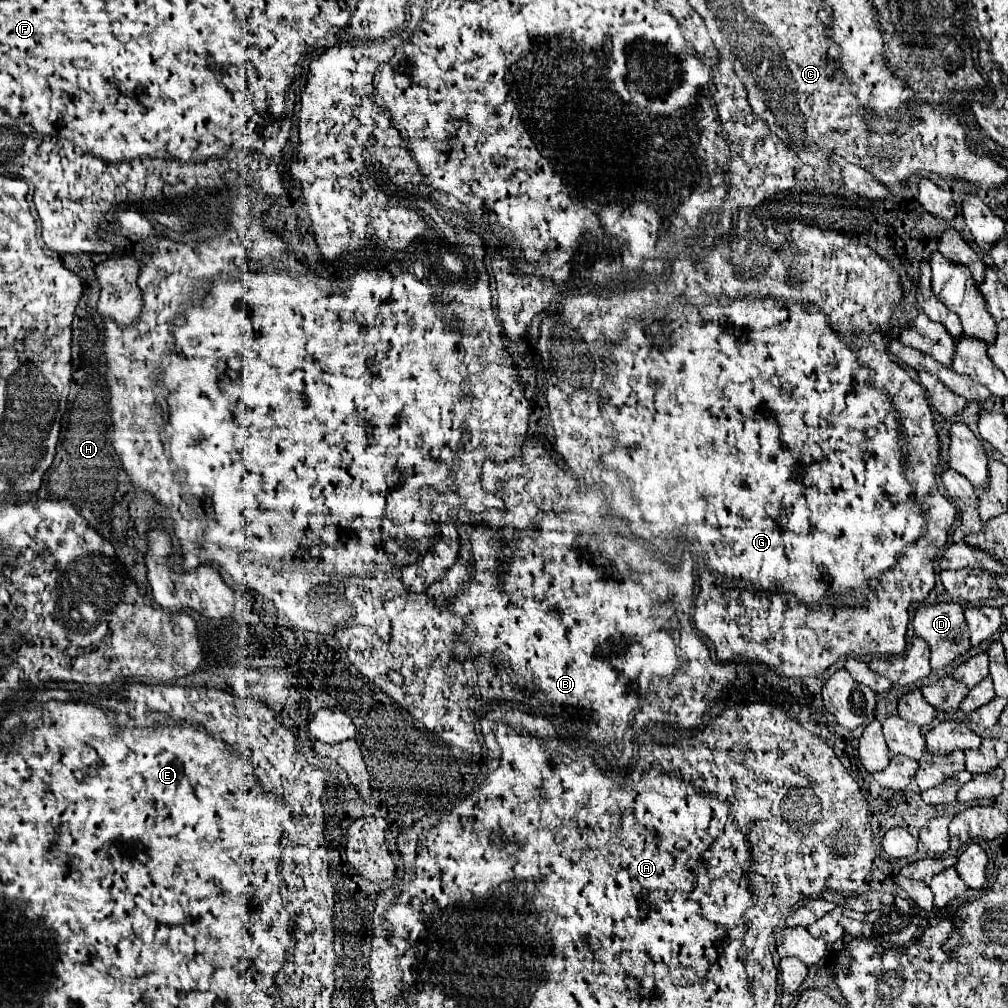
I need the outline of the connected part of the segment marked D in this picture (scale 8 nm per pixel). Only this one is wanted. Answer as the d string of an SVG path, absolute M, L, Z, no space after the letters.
M954 602L946 604L928 604L928 606L918 606L914 610L912 626L914 632L924 638L930 646L930 666L932 670L944 668L948 662L952 662L956 656L964 654L970 648L970 636L966 634L966 622L962 622L962 612L964 608Z

